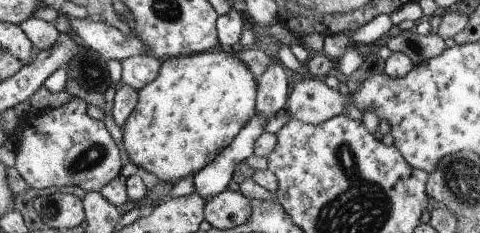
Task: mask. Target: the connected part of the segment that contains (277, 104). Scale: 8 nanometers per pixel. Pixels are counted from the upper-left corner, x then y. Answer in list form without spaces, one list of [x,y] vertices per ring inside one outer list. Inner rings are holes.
[[[271,58],[271,64],[256,81],[257,113],[271,118],[285,112],[289,85],[283,64]]]

